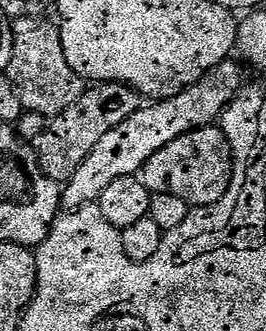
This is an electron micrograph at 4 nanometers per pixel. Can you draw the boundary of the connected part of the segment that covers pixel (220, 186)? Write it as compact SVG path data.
M217 124L189 131L167 144L167 148L159 148L159 152L147 160L143 171L143 181L150 194L171 193L191 208L214 206L223 200L232 179L233 149Z

